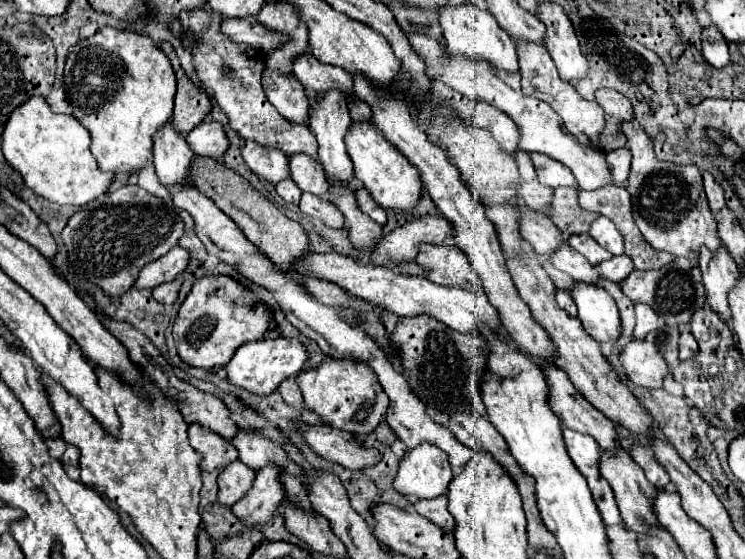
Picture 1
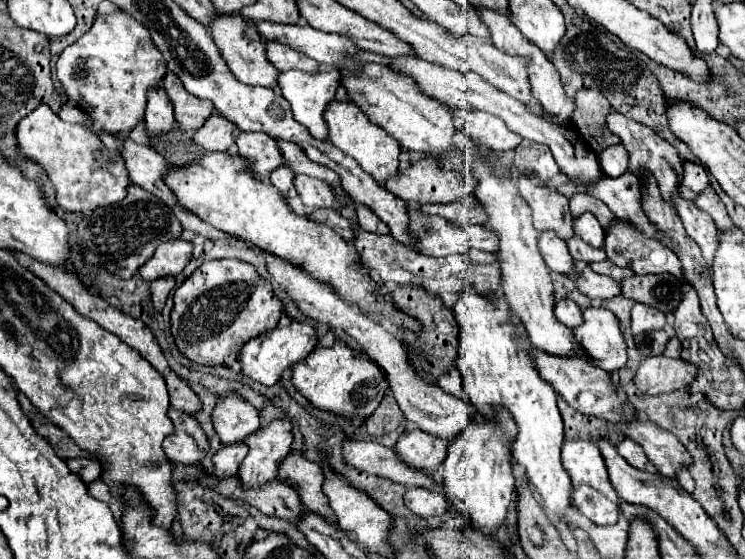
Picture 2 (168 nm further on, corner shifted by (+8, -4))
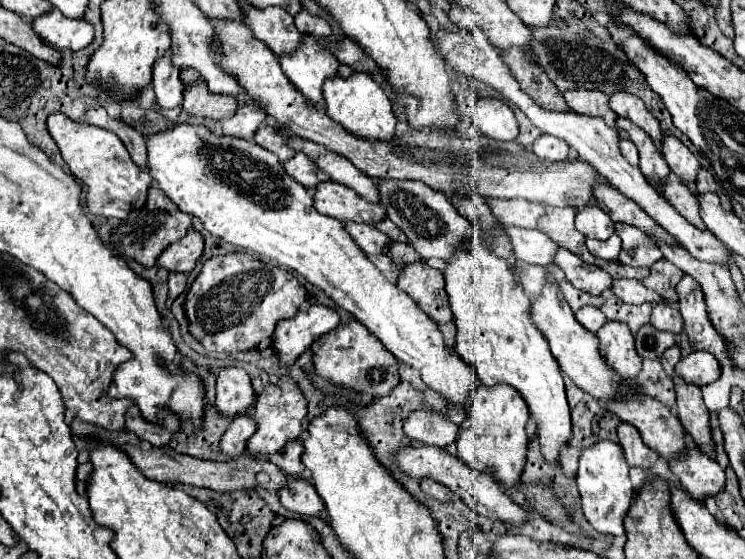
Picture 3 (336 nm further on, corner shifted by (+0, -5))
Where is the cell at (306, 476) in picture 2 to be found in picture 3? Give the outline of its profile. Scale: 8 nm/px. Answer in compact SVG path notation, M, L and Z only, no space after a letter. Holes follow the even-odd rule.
M298 440L288 442L288 446L284 446L284 450L280 450L280 454L272 454L270 462L276 464L284 474L288 476L302 476L302 454L304 454L304 446Z

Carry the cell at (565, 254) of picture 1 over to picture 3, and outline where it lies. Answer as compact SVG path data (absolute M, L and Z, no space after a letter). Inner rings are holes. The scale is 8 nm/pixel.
M614 280L612 284L612 292L628 302L628 304L644 304L644 302L654 302L654 304L662 304L664 298L660 298L656 292L648 290L640 280Z

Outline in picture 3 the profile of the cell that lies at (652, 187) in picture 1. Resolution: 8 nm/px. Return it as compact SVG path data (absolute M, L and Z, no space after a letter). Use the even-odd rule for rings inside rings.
M616 92L610 96L610 108L618 114L618 116L626 116L630 118L636 126L640 126L646 134L652 136L654 142L660 144L662 140L662 128L660 122L646 110L642 98L630 94L630 92Z

